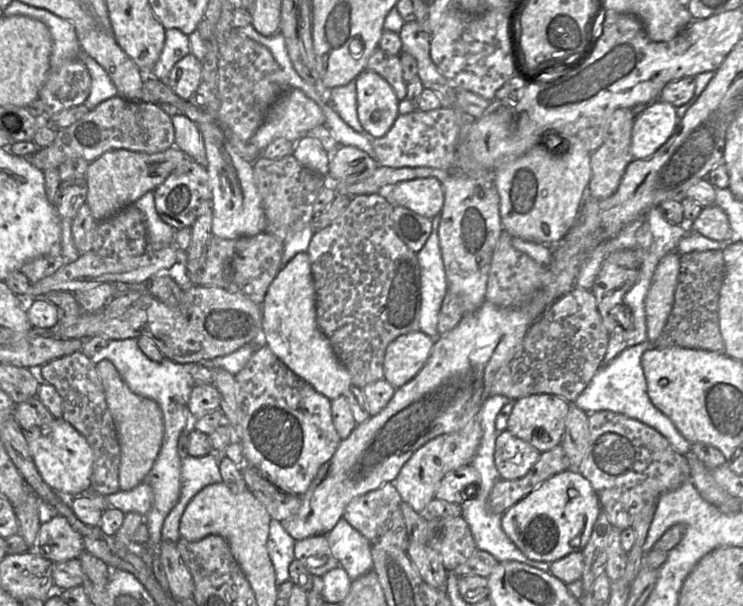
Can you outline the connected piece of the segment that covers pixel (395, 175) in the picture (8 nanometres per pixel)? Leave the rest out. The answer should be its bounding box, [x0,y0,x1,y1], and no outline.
[337,166,504,314]

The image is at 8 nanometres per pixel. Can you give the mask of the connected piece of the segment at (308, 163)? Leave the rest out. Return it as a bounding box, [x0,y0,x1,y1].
[292,136,331,176]

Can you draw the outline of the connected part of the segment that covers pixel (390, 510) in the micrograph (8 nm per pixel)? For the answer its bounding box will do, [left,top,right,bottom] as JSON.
[343,482,410,552]

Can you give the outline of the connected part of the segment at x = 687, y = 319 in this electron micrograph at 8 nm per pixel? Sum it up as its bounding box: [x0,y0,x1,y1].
[651,250,724,354]

